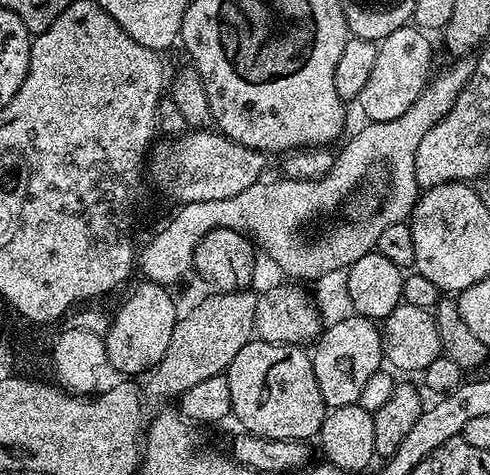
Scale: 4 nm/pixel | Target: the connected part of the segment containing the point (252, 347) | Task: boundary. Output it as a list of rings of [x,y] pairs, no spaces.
[[[253,340],[246,344],[246,348],[242,348],[242,352],[238,352],[238,356],[234,356],[234,360],[230,360],[226,373],[230,384],[232,418],[240,421],[247,433],[274,440],[312,440],[319,435],[326,407],[322,392],[318,392],[312,355],[305,347]]]

